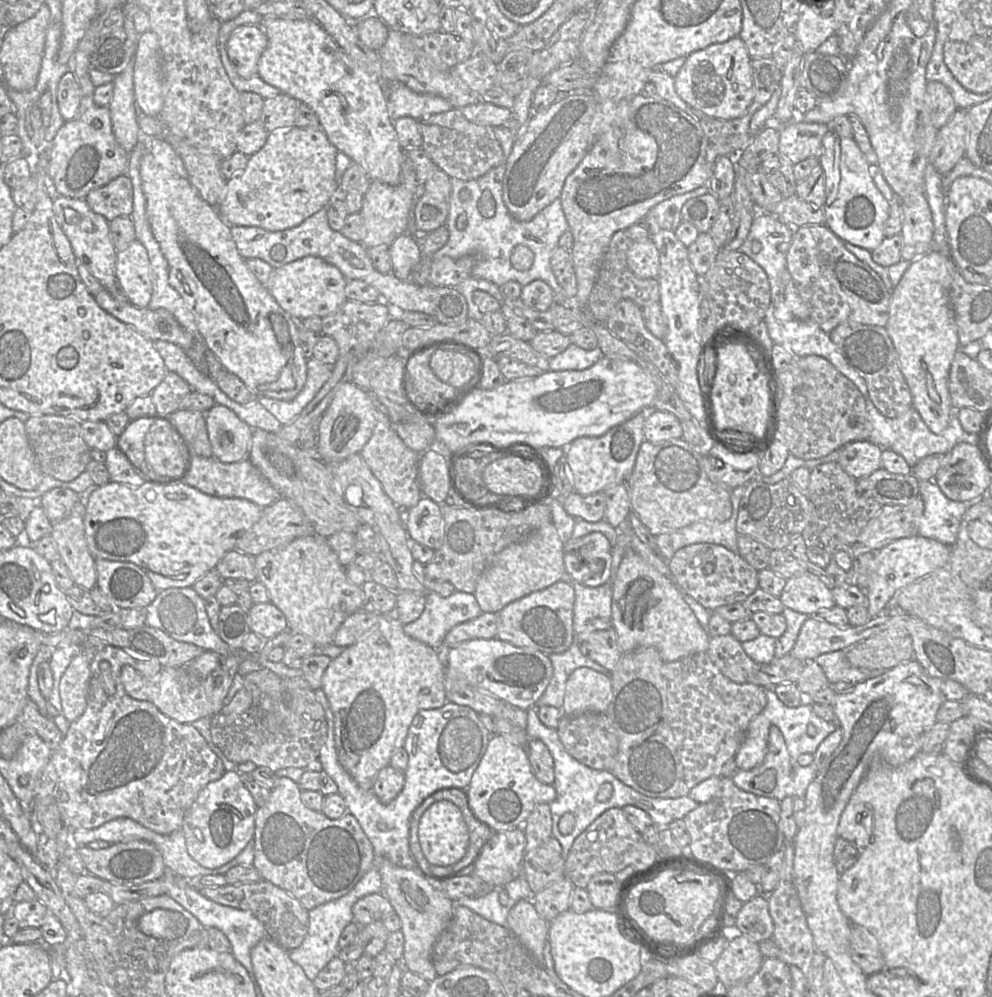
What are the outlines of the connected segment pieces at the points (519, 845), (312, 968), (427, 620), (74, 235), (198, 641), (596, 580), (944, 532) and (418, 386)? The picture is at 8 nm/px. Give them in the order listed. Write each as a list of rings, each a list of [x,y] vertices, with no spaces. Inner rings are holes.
[[[523,828],[493,832],[476,858],[472,874],[481,882],[501,884],[507,872],[519,872],[524,861],[526,839]]]
[[[373,867],[357,882],[346,895],[319,905],[309,910],[309,925],[307,934],[302,944],[295,949],[288,950],[289,957],[293,962],[301,966],[306,976],[313,981],[327,963],[338,955],[340,950],[338,942],[343,929],[354,922],[352,908],[362,897],[381,893],[383,889],[381,875],[377,867]]]
[[[457,591],[447,597],[427,593],[425,608],[418,619],[403,625],[411,638],[437,650],[443,649],[446,634],[456,625],[475,619],[481,610],[473,593]]]
[[[56,195],[53,201],[53,212],[71,244],[76,259],[85,265],[105,290],[114,285],[117,251],[110,238],[109,222],[102,215],[93,212],[85,199]]]
[[[192,587],[161,590],[145,610],[148,626],[163,631],[177,641],[194,644],[222,655],[239,654],[239,649],[231,648],[213,629],[205,610],[204,600]]]
[[[592,532],[566,543],[563,561],[575,581],[597,587],[611,578],[612,545],[602,533]]]
[[[931,480],[919,482],[919,496],[924,502],[924,513],[918,535],[952,547],[957,540],[961,520],[970,503],[949,499],[935,481]]]
[[[428,349],[406,361],[404,392],[410,403],[427,416],[444,414],[456,406],[464,392],[442,382],[430,368],[434,349]]]

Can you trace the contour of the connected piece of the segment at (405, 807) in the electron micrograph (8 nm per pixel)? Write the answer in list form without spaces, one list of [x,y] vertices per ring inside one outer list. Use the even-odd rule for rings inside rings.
[[[322,689],[315,690],[317,701],[325,711],[327,739],[318,760],[323,771],[337,784],[348,813],[360,823],[371,841],[377,858],[388,859],[393,864],[418,869],[410,851],[410,819],[414,810],[429,796],[445,790],[467,789],[492,736],[479,719],[479,714],[468,706],[447,702],[440,708],[419,711],[410,727],[403,749],[408,754],[408,765],[404,772],[405,783],[399,795],[389,803],[383,803],[373,789],[361,788],[338,760],[334,738],[334,716],[329,701]]]

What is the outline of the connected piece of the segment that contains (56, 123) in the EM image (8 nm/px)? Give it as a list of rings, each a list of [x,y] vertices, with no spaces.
[[[34,88],[24,93],[11,92],[10,97],[17,108],[16,134],[23,145],[21,156],[33,160],[39,153],[46,153],[46,148],[65,123],[57,99],[50,91],[44,89],[40,94]]]

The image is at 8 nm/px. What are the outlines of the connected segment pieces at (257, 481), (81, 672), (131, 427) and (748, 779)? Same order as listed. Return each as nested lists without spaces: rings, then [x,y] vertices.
[[[193,454],[190,470],[184,482],[205,494],[220,498],[243,498],[261,508],[271,505],[280,497],[278,491],[248,459],[223,463],[214,456],[206,458]]]
[[[81,651],[65,670],[59,682],[61,714],[71,723],[85,711],[92,677],[89,661]]]
[[[144,416],[131,420],[117,437],[116,446],[125,454],[135,470],[148,479],[161,478],[155,474],[145,460],[144,438],[156,417]]]
[[[771,724],[768,751],[761,765],[748,771],[737,770],[731,778],[735,785],[743,791],[782,801],[787,797],[804,798],[808,785],[817,773],[818,766],[813,762],[802,767],[796,761],[796,765],[791,766],[783,734],[777,726]]]

